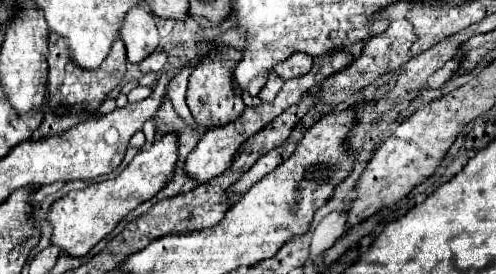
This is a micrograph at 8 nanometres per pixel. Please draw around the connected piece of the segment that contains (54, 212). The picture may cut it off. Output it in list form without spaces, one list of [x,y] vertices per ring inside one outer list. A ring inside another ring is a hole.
[[[169,133],[159,137],[153,145],[149,145],[149,149],[139,151],[135,159],[117,177],[87,185],[81,191],[69,191],[63,199],[55,201],[47,215],[47,221],[53,223],[53,243],[73,257],[87,255],[107,233],[115,229],[115,225],[129,211],[133,211],[143,201],[155,197],[173,179],[177,157],[177,133]]]

